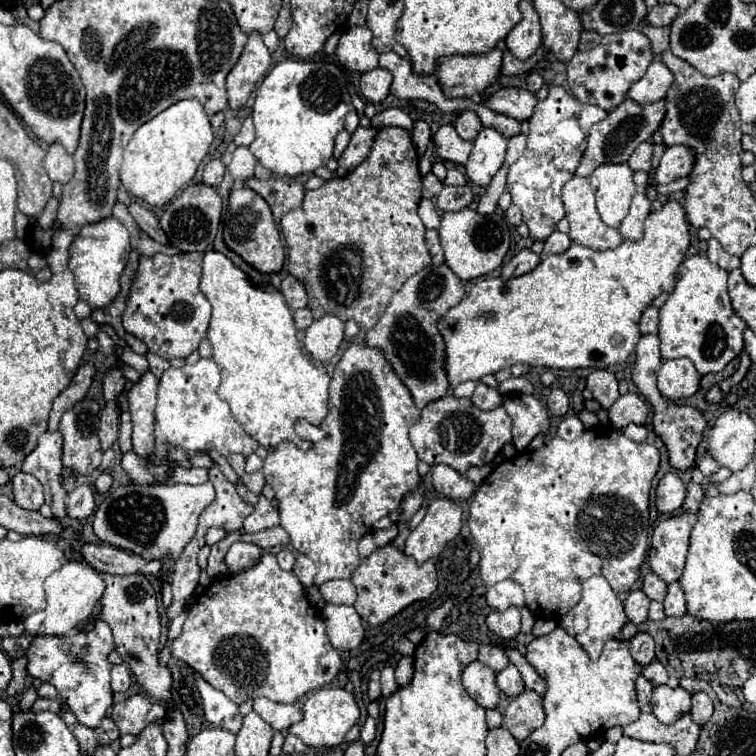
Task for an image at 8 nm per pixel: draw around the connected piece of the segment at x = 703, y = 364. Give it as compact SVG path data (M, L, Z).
M693 255L679 265L677 277L675 291L659 309L661 357L687 357L701 375L721 371L743 351L743 331L747 329L747 323L735 313L727 293L729 273L711 263L705 255Z

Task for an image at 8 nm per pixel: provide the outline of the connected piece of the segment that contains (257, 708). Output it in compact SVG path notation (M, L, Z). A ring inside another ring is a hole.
M265 697L253 701L253 711L273 727L273 731L287 731L293 723L303 719L303 711L297 705L283 705Z

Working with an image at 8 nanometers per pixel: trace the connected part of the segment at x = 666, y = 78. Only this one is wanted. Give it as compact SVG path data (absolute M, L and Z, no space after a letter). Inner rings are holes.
M653 61L647 69L647 73L643 75L643 79L639 79L631 89L629 89L629 99L647 105L647 103L655 103L661 101L669 87L673 83L673 73L669 71L669 67L661 61Z

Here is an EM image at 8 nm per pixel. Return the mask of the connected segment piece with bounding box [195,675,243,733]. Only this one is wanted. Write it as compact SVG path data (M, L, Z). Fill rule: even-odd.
M195 675L195 683L201 695L201 707L205 711L205 717L209 723L213 723L215 727L227 729L231 733L237 733L241 729L241 713L237 709L237 705L227 699L221 691L213 689L205 679L201 679L199 675Z

